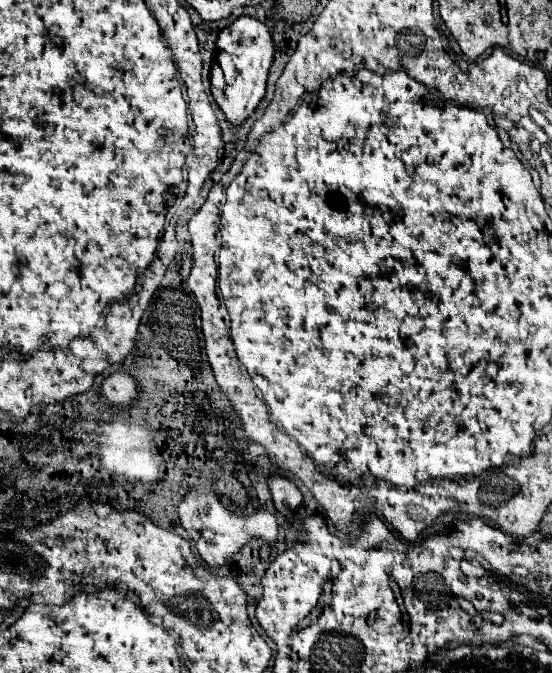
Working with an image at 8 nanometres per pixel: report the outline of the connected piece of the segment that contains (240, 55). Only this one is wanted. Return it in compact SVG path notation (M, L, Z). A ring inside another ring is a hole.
M239 16L233 24L229 24L227 28L223 28L219 32L217 48L219 48L217 64L221 66L223 74L225 74L225 88L223 90L211 88L211 92L213 92L213 98L219 104L219 108L225 112L227 120L237 126L249 114L253 114L253 110L265 96L267 74L269 74L269 66L271 66L273 54L275 54L273 38L271 38L267 24L263 24L251 16Z

